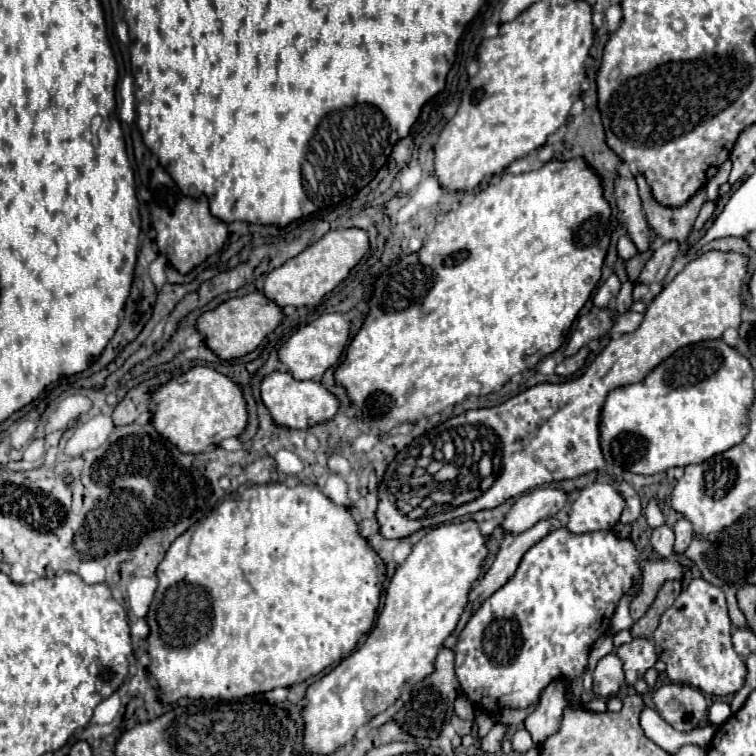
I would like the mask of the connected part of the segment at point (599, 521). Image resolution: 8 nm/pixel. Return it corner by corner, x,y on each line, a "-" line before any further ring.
594,481
572,503
566,529
572,533
612,529
620,521
624,507
624,497
612,483

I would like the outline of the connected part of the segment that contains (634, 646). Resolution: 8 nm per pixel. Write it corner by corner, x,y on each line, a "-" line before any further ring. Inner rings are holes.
634,639
628,645
622,645
616,649
616,655
624,663
626,671
626,683
632,685
636,679
642,679
644,673
656,665
658,655
654,649
654,643
650,639

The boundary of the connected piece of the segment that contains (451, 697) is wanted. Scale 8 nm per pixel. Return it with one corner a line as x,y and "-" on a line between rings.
444,647
444,649
440,649
440,653
436,657
436,671
432,675
428,675
424,681
420,681
412,689
410,701
396,715
396,723
404,731
408,731
410,735
414,735
414,737
430,737
430,739
438,737
440,729
442,729
442,725
446,721
448,707
458,697
458,689
460,689
460,683
458,683
456,673
454,673
454,653
452,653
452,649

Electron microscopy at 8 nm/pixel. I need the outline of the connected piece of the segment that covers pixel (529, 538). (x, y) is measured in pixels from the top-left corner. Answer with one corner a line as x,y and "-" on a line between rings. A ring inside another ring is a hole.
550,517
542,519
534,527
530,527
528,531
518,533
516,537
512,537
508,545
502,545
502,549
496,555
494,565
484,573
482,579
478,579
474,583
474,587
472,587
472,591
468,595
468,605
466,605
466,609
464,609
464,613
462,613
460,621
458,621
458,627
456,627
454,635
458,635
464,629
464,625
472,617
472,613
482,605
482,601
486,601
492,593
496,593
516,573
524,553
530,547
534,547
540,539
544,539
550,533
552,527
560,527
560,525
562,523
558,519
554,519
554,517
552,519

